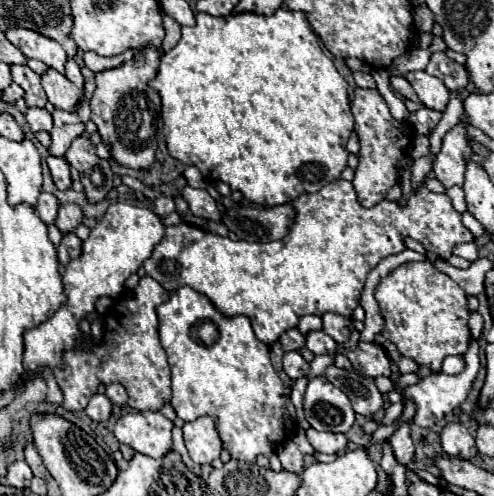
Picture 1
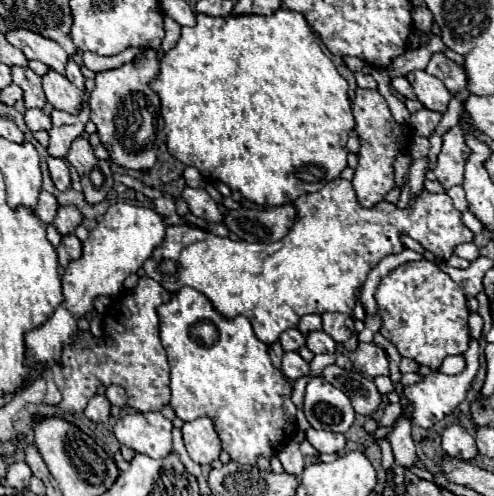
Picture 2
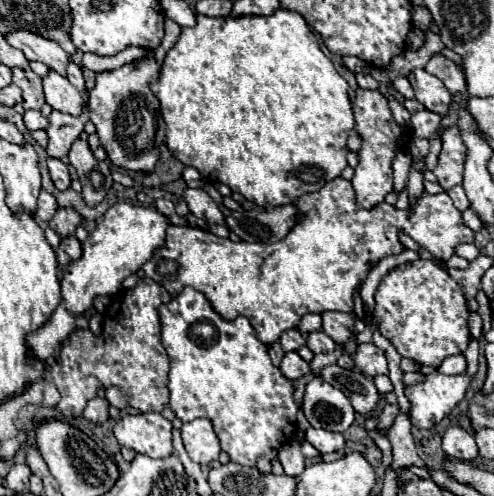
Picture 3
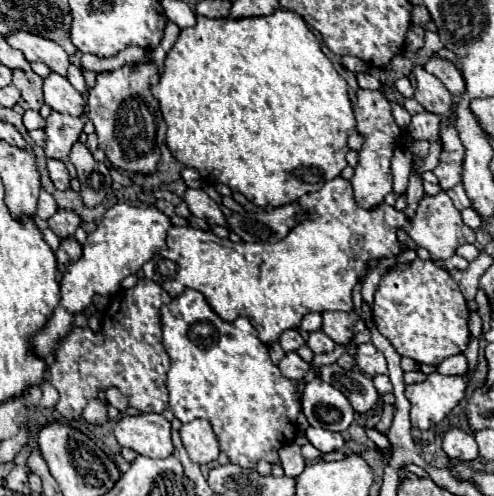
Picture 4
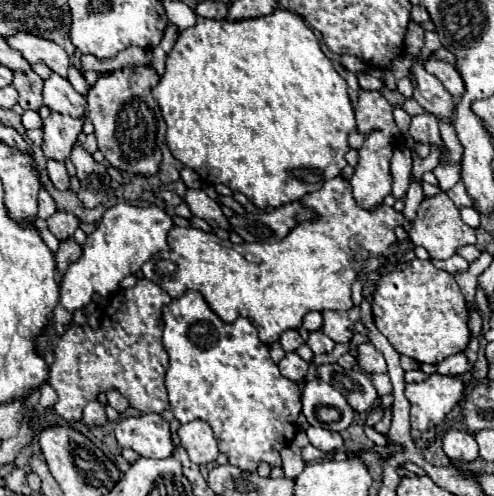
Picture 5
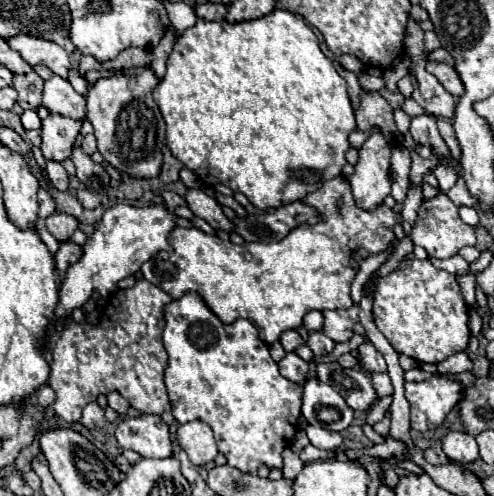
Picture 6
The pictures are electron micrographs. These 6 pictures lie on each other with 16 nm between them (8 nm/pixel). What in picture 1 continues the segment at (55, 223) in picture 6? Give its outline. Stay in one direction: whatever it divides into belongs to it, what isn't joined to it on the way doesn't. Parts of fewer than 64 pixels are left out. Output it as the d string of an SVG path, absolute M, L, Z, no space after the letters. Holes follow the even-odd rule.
M74 202L70 204L62 204L60 210L58 210L58 218L56 218L56 226L60 228L60 232L74 232L76 226L82 222L84 214L82 214L82 208Z

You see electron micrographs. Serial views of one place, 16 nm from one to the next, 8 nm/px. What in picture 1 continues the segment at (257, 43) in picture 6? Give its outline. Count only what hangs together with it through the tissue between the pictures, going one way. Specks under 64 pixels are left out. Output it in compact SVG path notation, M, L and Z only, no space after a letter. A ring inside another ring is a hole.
M288 8L276 10L272 16L256 14L256 12L232 12L228 16L210 16L206 12L196 14L196 26L182 26L182 38L178 44L164 52L156 78L152 80L152 86L162 96L162 118L164 118L164 136L168 154L176 160L180 160L186 166L196 166L204 178L208 180L222 180L232 190L240 190L248 200L264 206L276 206L276 204L288 204L296 196L306 192L318 192L330 182L336 182L346 168L346 142L354 130L354 118L350 112L350 100L348 100L348 82L338 74L334 68L334 62L322 52L320 40L308 20L306 12L294 12Z

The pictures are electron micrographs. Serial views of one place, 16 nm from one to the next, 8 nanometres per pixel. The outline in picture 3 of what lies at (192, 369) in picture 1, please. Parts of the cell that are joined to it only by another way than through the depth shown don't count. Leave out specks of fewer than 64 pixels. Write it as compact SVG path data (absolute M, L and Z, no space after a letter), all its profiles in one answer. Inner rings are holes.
M182 288L170 304L158 308L162 324L162 346L170 358L170 408L182 422L196 418L210 418L220 438L220 446L228 452L230 460L242 466L256 466L258 458L276 458L278 448L288 444L296 430L298 406L292 400L294 384L288 382L278 368L272 366L268 346L256 338L256 332L248 318L224 320L202 292L194 288Z

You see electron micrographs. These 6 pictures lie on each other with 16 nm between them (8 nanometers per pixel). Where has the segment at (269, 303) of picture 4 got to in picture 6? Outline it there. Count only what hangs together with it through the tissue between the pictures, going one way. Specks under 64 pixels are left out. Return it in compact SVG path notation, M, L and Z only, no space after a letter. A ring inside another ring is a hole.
M338 176L322 184L320 190L302 198L304 204L316 208L320 214L320 222L316 224L300 224L296 226L286 238L272 244L232 244L230 240L220 240L216 234L206 234L198 228L174 228L170 232L170 246L172 252L158 252L148 262L142 264L142 274L148 282L156 284L172 298L180 298L184 292L198 292L208 308L224 322L232 324L238 318L248 318L260 332L260 340L272 344L280 340L280 334L292 328L300 328L302 318L310 310L336 310L336 308L350 308L350 284L354 282L360 262L368 256L386 252L392 254L394 246L390 244L396 240L394 226L402 222L398 212L380 204L374 210L362 210L352 200L352 190L346 178ZM440 192L438 196L434 196L432 200L424 200L420 210L418 210L418 218L416 224L410 232L412 242L416 246L426 248L426 252L430 254L430 258L450 258L454 256L462 246L474 246L476 244L476 236L474 236L474 228L470 228L468 224L464 224L458 216L458 208L454 206L452 200L448 200L448 196L444 192Z

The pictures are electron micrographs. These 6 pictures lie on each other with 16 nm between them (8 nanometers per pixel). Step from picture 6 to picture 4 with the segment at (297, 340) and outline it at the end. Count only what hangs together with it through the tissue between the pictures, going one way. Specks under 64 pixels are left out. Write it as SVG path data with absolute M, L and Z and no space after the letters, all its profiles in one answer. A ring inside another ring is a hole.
M292 328L292 330L286 330L286 332L280 336L280 344L282 344L284 352L294 352L294 350L298 350L300 346L304 346L306 342L304 342L304 338L300 336L300 332L298 332L296 328Z

